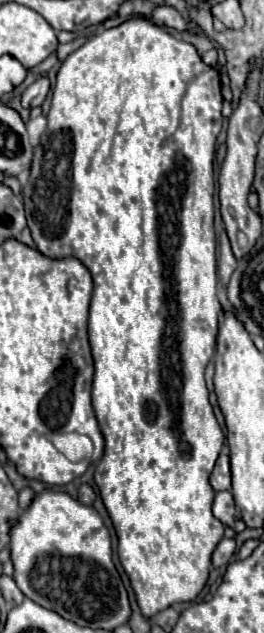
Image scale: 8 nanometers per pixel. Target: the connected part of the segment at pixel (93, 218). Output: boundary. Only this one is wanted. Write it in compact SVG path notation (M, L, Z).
M138 17L114 29L104 29L86 41L78 51L68 55L58 71L56 89L48 113L48 131L42 137L26 185L22 187L22 203L26 211L28 229L32 233L36 251L48 259L76 257L94 279L94 293L90 303L88 339L94 359L94 385L92 405L106 439L104 457L96 464L94 481L108 509L118 535L118 557L128 573L138 605L146 617L170 607L172 603L192 601L204 587L210 571L210 555L224 535L224 525L212 515L214 489L210 487L210 471L218 459L224 443L224 433L214 417L204 369L214 355L220 303L216 297L216 237L214 237L214 153L216 137L222 129L222 91L216 67L202 63L196 49L180 39L174 39L162 27Z

